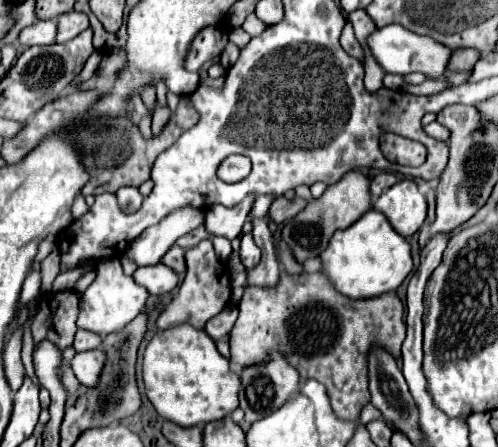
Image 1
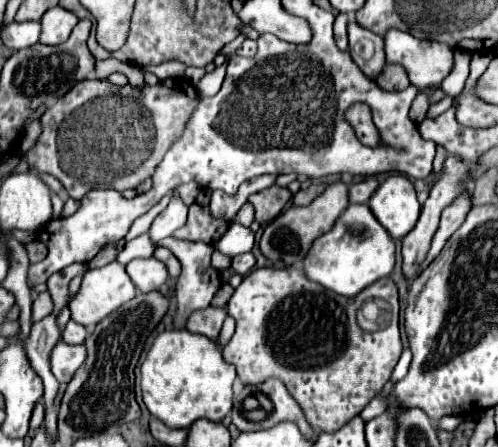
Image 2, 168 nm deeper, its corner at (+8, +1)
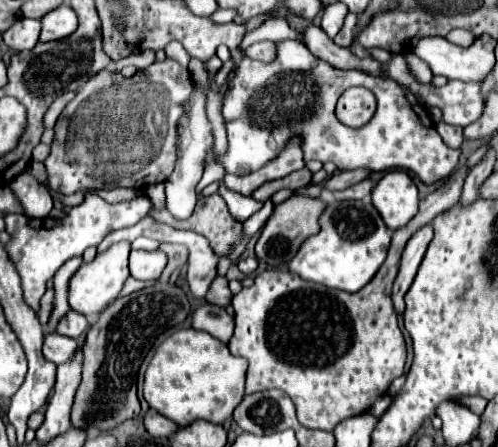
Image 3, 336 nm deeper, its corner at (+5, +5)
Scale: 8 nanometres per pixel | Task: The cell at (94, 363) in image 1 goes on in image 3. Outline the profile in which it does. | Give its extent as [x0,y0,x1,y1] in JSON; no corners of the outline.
[43,333,77,365]

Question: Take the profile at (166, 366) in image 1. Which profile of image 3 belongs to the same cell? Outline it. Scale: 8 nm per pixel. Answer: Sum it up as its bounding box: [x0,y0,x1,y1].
[143,329,247,427]

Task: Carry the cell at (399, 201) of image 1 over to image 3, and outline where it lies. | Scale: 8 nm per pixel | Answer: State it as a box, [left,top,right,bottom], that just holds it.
[373,171,419,231]

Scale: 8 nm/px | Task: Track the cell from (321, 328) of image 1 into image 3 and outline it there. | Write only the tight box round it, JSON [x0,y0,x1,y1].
[229,167,467,431]

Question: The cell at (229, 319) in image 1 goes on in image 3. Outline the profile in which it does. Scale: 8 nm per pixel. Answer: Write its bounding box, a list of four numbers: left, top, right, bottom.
[193,305,233,343]

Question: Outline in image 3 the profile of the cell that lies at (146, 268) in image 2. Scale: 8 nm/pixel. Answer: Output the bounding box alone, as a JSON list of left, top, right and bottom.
[129,249,167,281]

